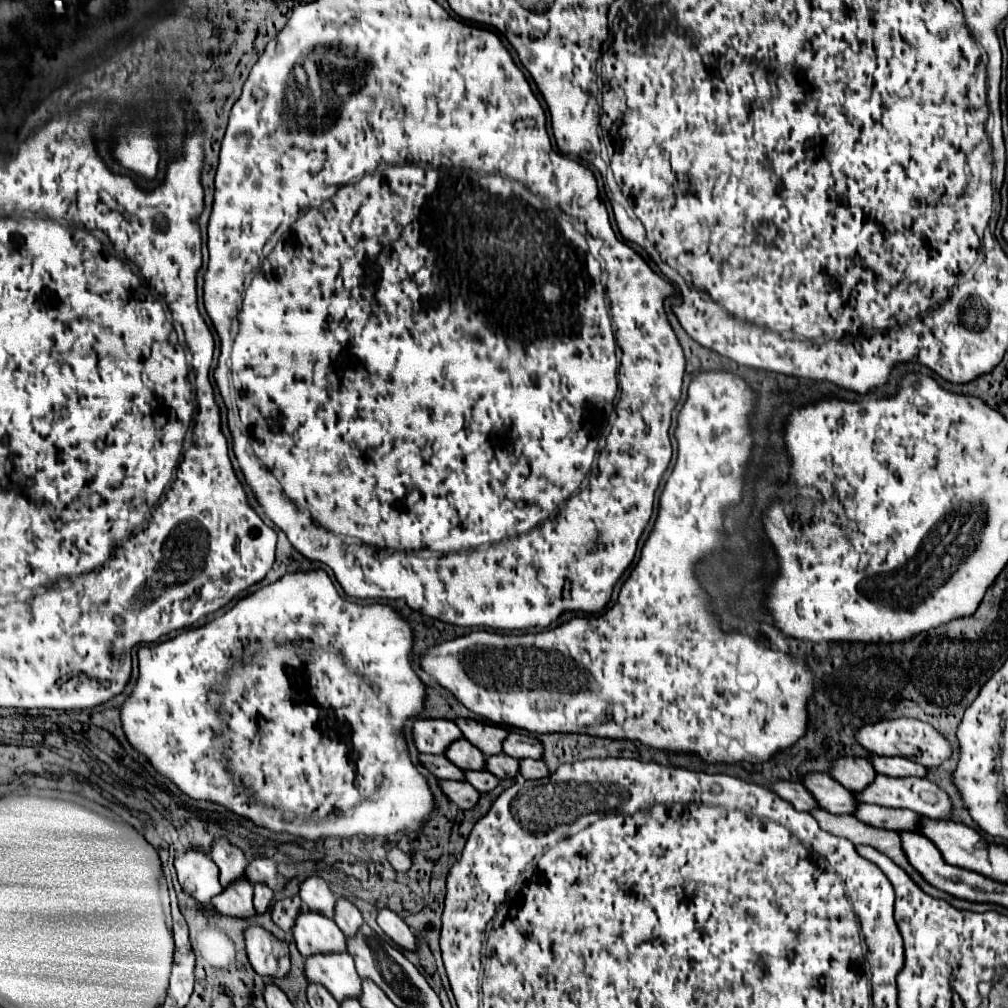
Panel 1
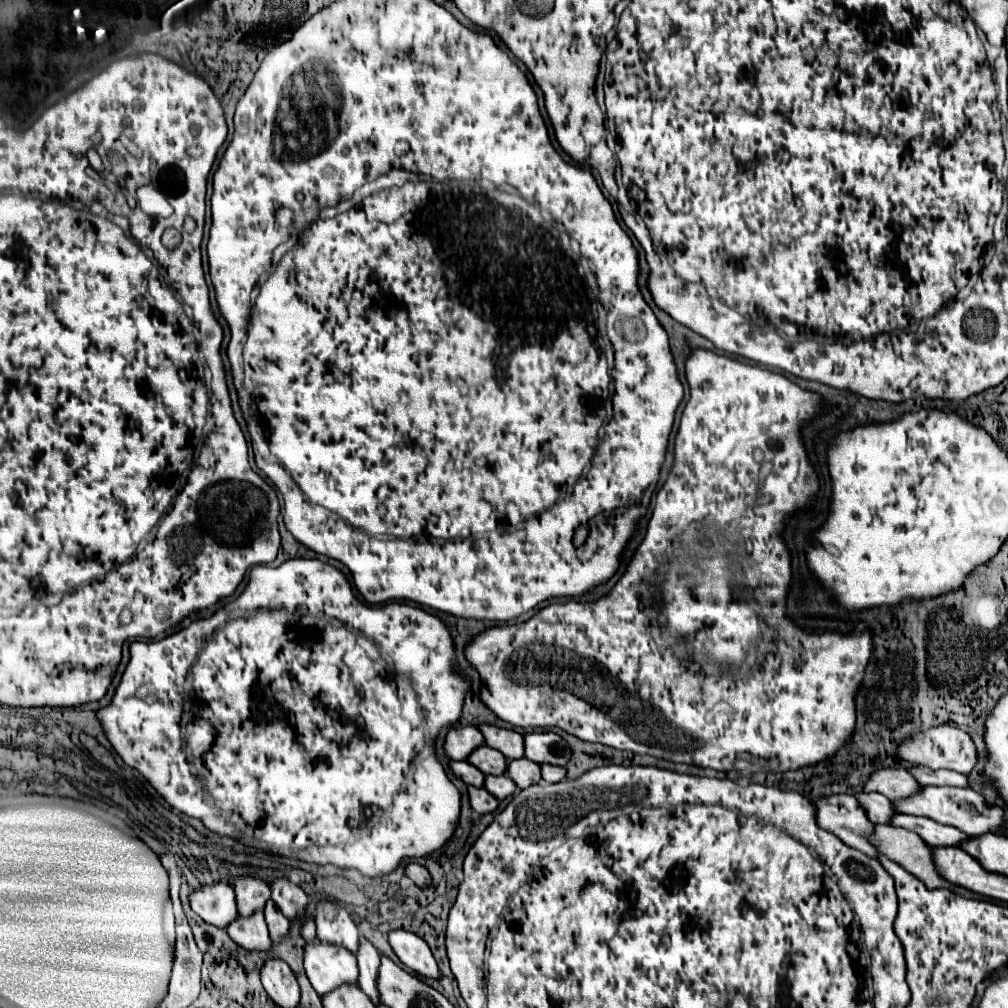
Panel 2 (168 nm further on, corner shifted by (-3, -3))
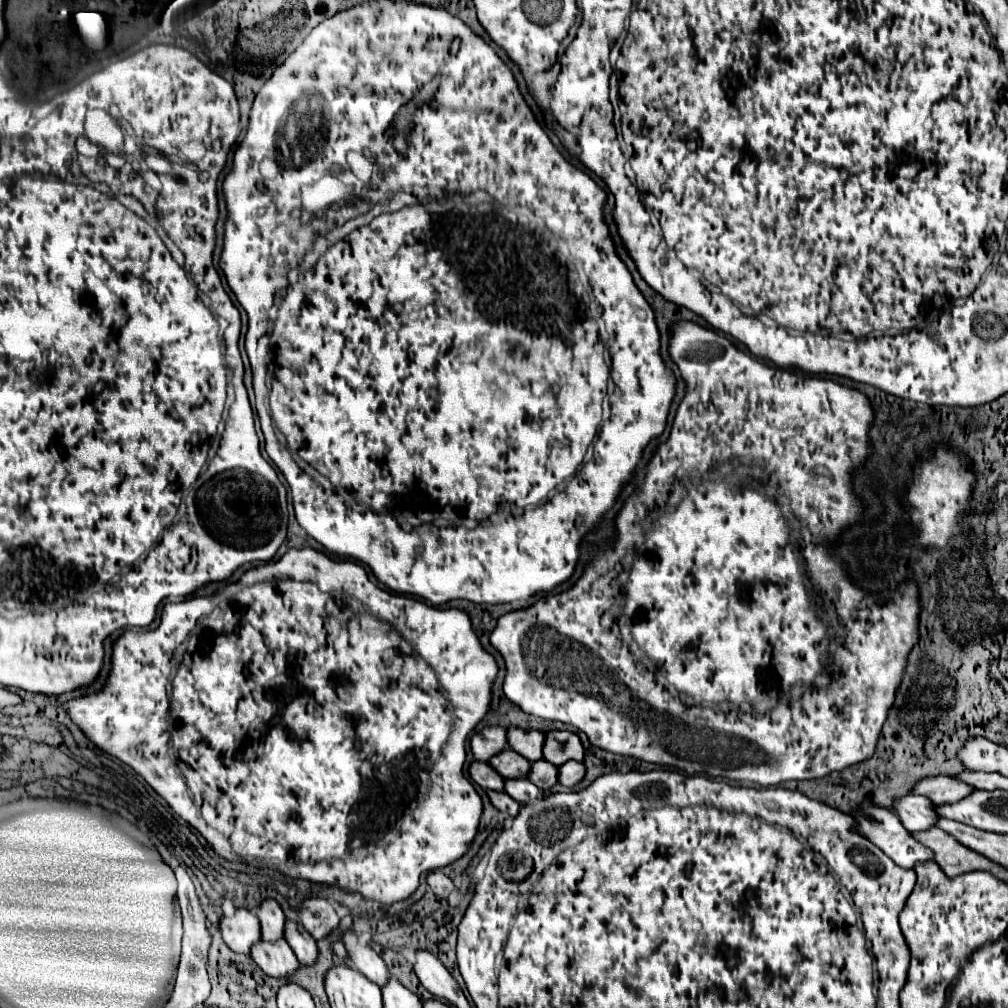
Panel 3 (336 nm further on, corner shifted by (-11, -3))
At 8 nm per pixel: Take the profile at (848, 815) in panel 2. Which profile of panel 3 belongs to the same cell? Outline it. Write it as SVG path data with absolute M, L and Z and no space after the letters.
M864 802L864 810L854 816L858 820L860 834L874 842L898 866L914 868L916 862L928 862L934 858L932 850L922 846L912 832L908 832L894 812L872 806L872 802Z

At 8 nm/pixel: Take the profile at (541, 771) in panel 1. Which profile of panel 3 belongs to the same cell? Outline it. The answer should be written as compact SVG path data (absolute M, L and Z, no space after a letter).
M566 762L564 766L560 766L560 784L572 788L574 784L578 784L586 774L586 766L582 762Z

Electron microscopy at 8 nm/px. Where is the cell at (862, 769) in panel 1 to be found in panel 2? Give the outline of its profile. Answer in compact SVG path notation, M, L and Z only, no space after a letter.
M904 768L876 770L876 774L872 772L864 782L864 792L880 792L888 800L908 798L908 794L914 794L916 790L920 790L920 784L914 782L914 778Z

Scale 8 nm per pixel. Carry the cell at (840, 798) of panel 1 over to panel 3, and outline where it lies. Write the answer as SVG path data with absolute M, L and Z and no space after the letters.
M908 794L896 802L896 814L908 826L908 830L918 832L918 830L930 830L934 828L936 820L940 820L940 814L936 814L932 800L926 796L916 796Z

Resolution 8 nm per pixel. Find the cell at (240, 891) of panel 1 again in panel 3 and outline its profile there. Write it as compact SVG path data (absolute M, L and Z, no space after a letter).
M260 942L256 950L252 950L252 960L262 968L264 974L272 978L286 978L292 976L298 968L300 962L288 942L280 942L280 946L270 946L268 942Z

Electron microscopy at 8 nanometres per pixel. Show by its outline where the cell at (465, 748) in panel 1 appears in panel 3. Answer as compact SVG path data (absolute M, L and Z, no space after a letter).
M504 748L500 754L496 754L496 758L490 760L490 764L506 778L526 778L530 772L530 762L520 756L518 752L514 752L512 748Z

